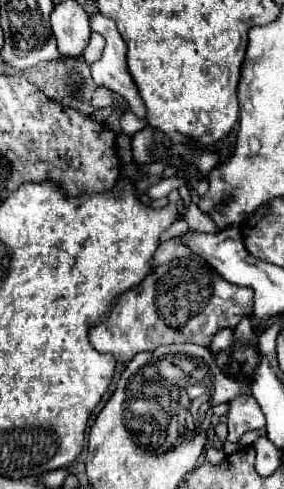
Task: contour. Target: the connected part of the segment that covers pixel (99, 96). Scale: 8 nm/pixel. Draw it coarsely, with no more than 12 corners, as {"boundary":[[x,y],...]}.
{"boundary":[[107,88],[93,92],[93,108],[105,108],[113,104],[113,92]]}

